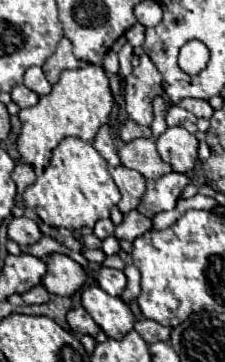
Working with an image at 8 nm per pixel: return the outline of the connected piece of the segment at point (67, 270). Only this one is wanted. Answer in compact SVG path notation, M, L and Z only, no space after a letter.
M54 254L46 260L46 264L48 272L42 278L42 284L56 296L72 296L82 288L88 278L84 268L70 256Z

